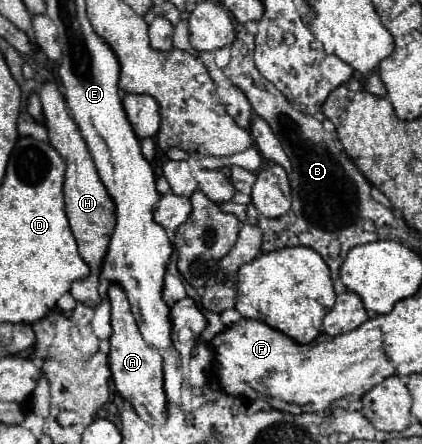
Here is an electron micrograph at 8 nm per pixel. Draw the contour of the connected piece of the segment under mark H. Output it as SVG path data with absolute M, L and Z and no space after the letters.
M46 83L40 89L40 99L42 99L42 109L44 109L44 125L48 129L50 141L56 147L56 151L66 159L66 181L64 181L64 201L66 201L66 215L70 221L70 229L76 237L78 243L78 253L80 257L86 261L86 265L90 267L90 275L74 281L70 295L86 305L98 305L100 303L100 295L98 295L98 283L100 283L100 267L102 267L102 259L106 255L108 249L108 241L110 235L114 231L116 225L116 213L114 213L114 203L104 187L104 183L100 181L92 155L86 147L84 137L80 135L78 125L74 123L74 119L68 115L66 103L62 93L58 91L56 83Z

